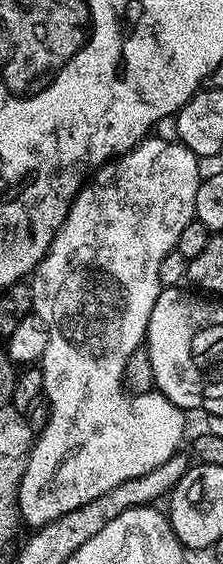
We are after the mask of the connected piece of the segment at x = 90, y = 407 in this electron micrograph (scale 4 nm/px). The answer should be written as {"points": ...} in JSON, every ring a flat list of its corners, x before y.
{"points":[[156,135,146,137,134,149,128,149,123,156,106,161,100,169,92,174,91,180,82,185,76,197,73,198,71,207,67,211,51,247,45,252,45,258,38,263,37,268,31,274,33,313,39,319,43,319,43,323,47,327,47,351,43,351,39,368,43,371,43,383,45,384,43,397,49,403,49,418,47,427,43,427,43,431,36,434,29,458,26,460,26,470,23,471,22,481,18,487,18,511,20,520,26,526,29,524,30,527,38,527,49,524,69,511,74,511,77,507,82,507,83,504,99,498,99,495,111,491,121,483,126,483,137,476,147,475,149,471,154,471,160,464,166,463,172,456,177,455,182,448,180,445,181,440,185,437,186,414,161,393,154,391,132,394,123,388,122,378,120,376,113,377,113,337,141,339,145,336,147,323,151,319,151,307,155,307,155,299,163,288,159,283,159,263,163,263,163,255,167,255,172,249,177,248,179,231,183,231,183,227,187,227,187,223,195,220,193,216,195,191,203,176,203,170,197,165,200,165,199,158,187,146,182,145,178,140,168,141]]}

